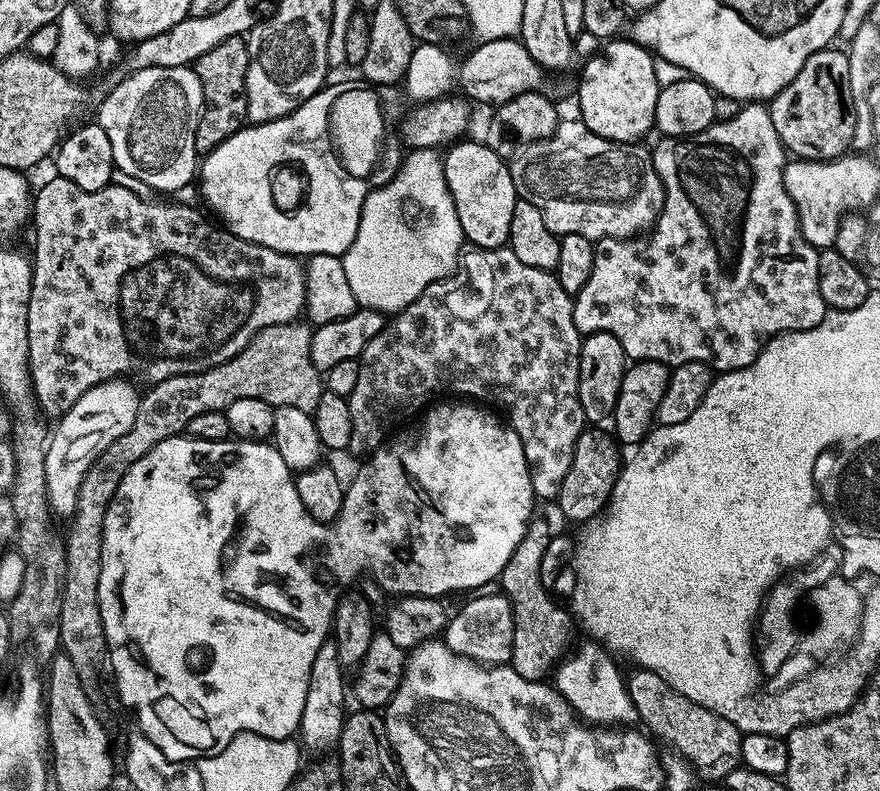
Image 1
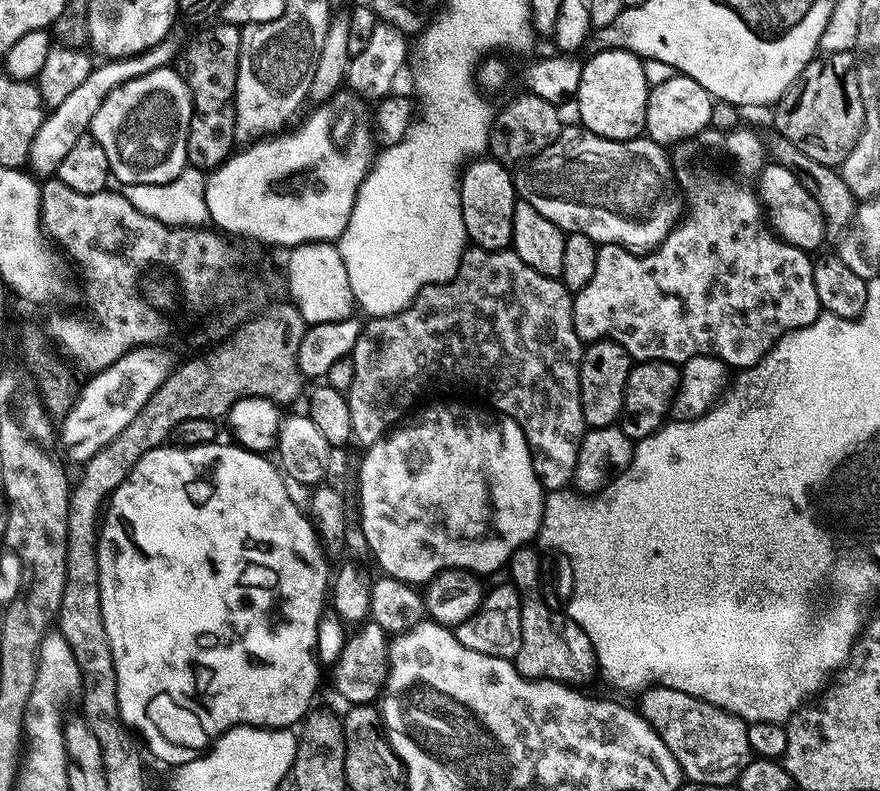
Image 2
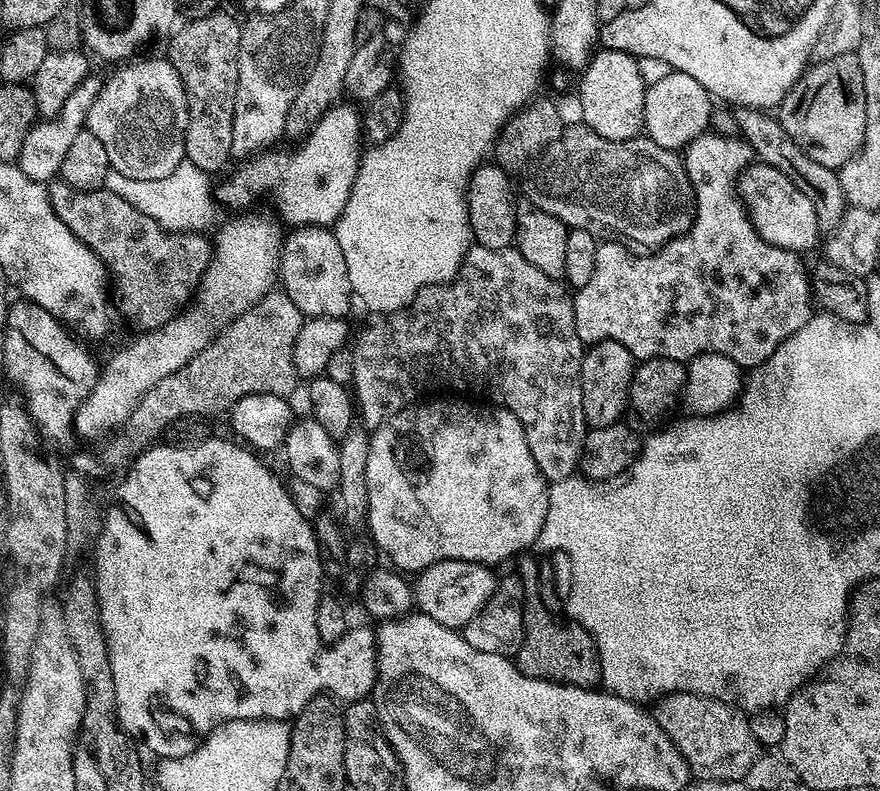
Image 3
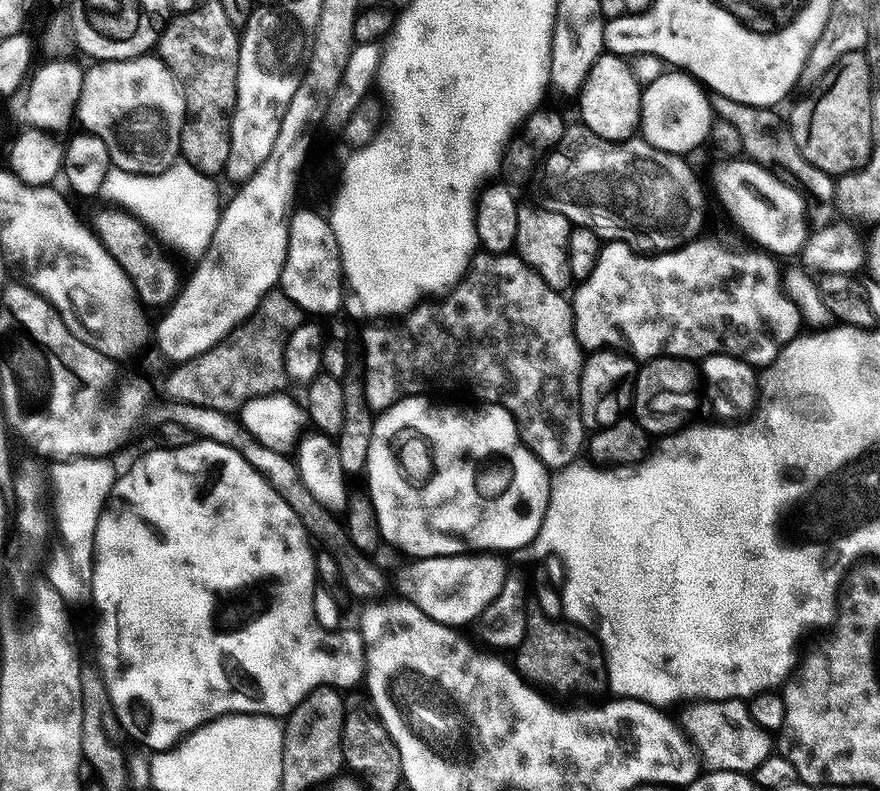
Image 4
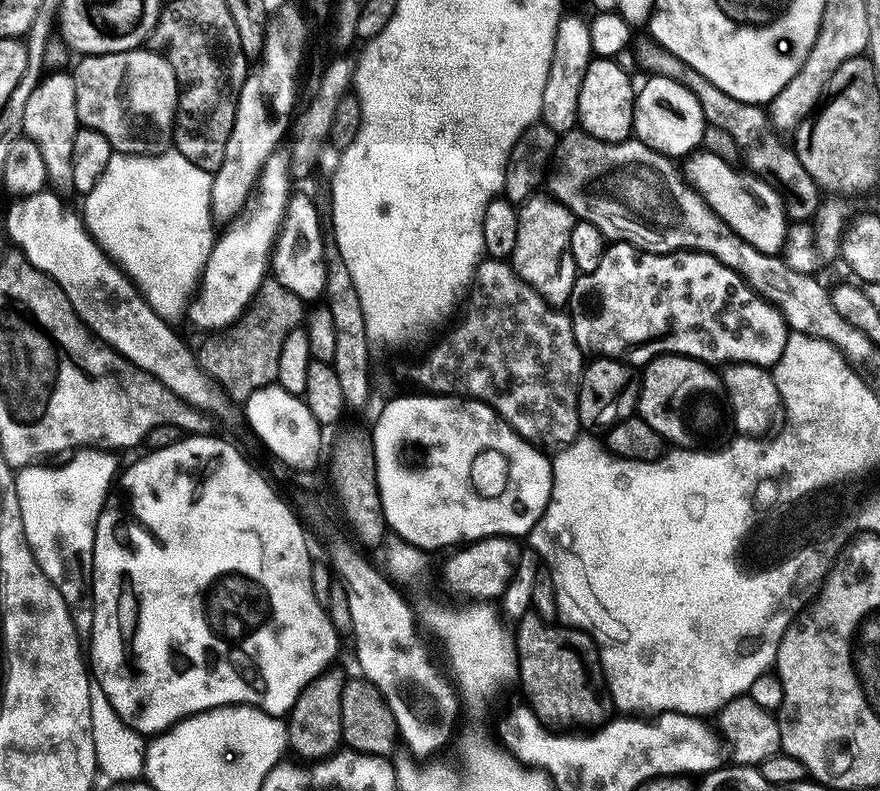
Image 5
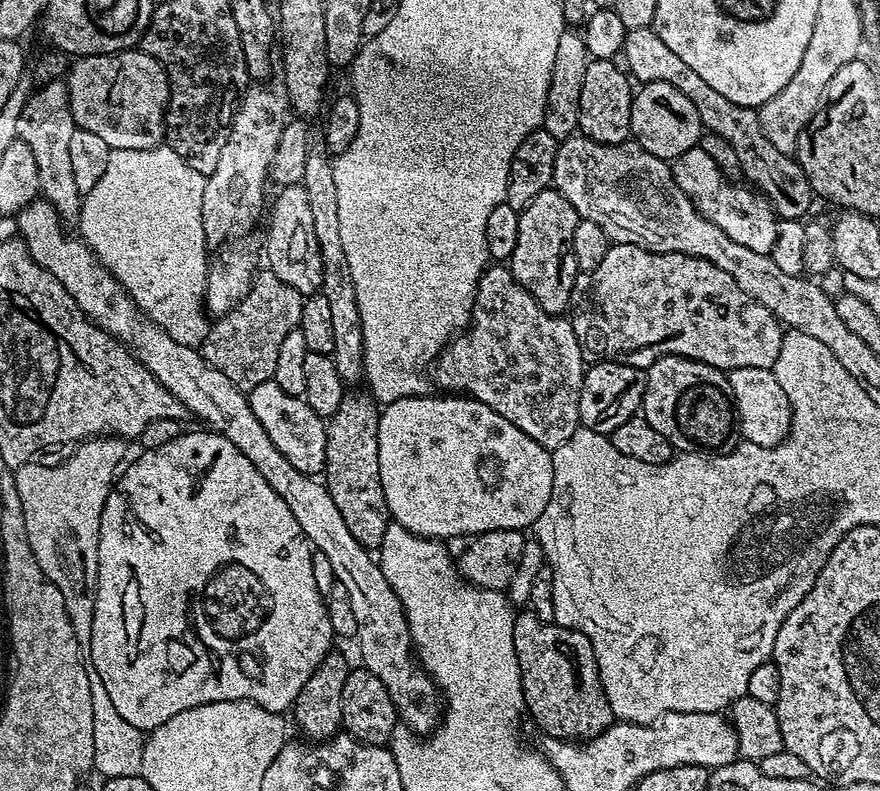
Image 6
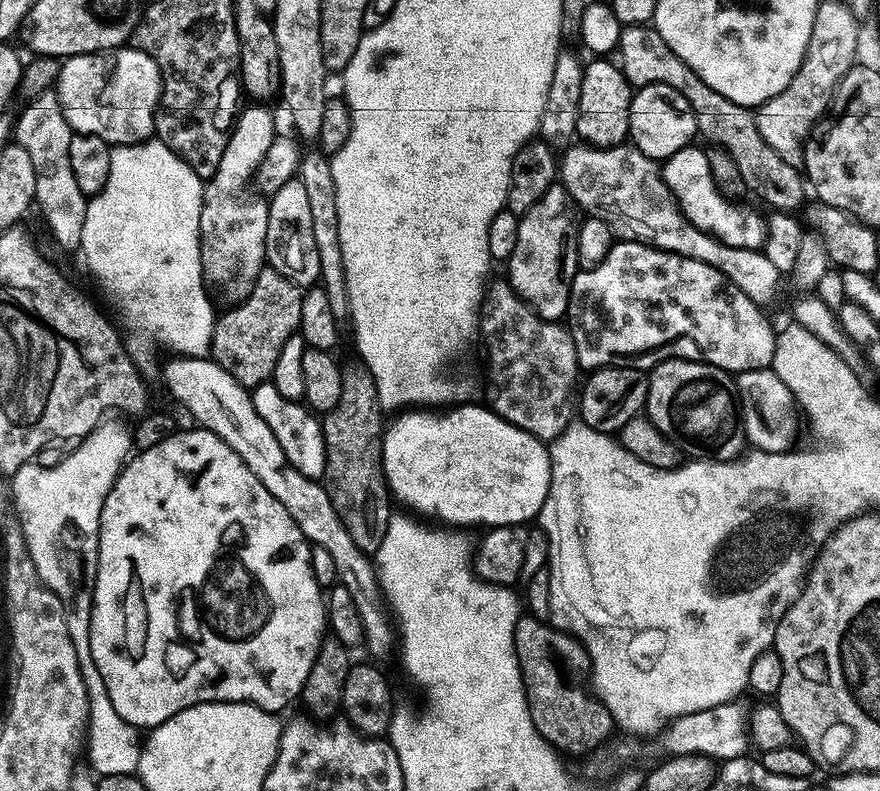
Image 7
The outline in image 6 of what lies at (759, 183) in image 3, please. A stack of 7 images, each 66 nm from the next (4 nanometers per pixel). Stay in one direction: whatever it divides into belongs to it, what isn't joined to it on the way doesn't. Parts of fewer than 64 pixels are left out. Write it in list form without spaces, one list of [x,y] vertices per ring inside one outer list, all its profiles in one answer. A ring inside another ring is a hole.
[[[699,146],[676,157],[670,167],[678,186],[692,199],[701,214],[716,223],[730,238],[734,238],[734,242],[742,242],[742,246],[750,246],[750,250],[758,254],[771,253],[776,241],[778,217],[767,196],[748,186],[744,186],[741,192],[720,188],[726,184],[726,179],[714,159]]]

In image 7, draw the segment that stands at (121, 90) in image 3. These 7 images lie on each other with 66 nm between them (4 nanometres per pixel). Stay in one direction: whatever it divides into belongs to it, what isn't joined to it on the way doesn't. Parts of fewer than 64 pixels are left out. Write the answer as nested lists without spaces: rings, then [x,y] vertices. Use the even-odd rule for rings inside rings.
[[[135,46],[69,56],[61,63],[54,91],[76,134],[94,134],[110,146],[142,143],[156,131],[162,77],[160,68]]]

